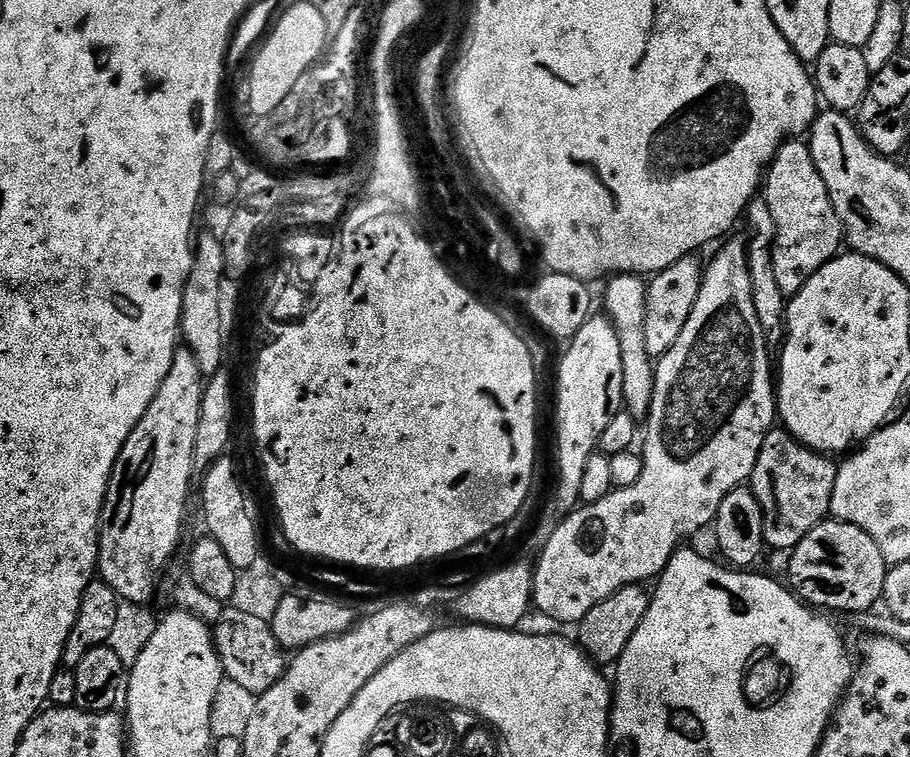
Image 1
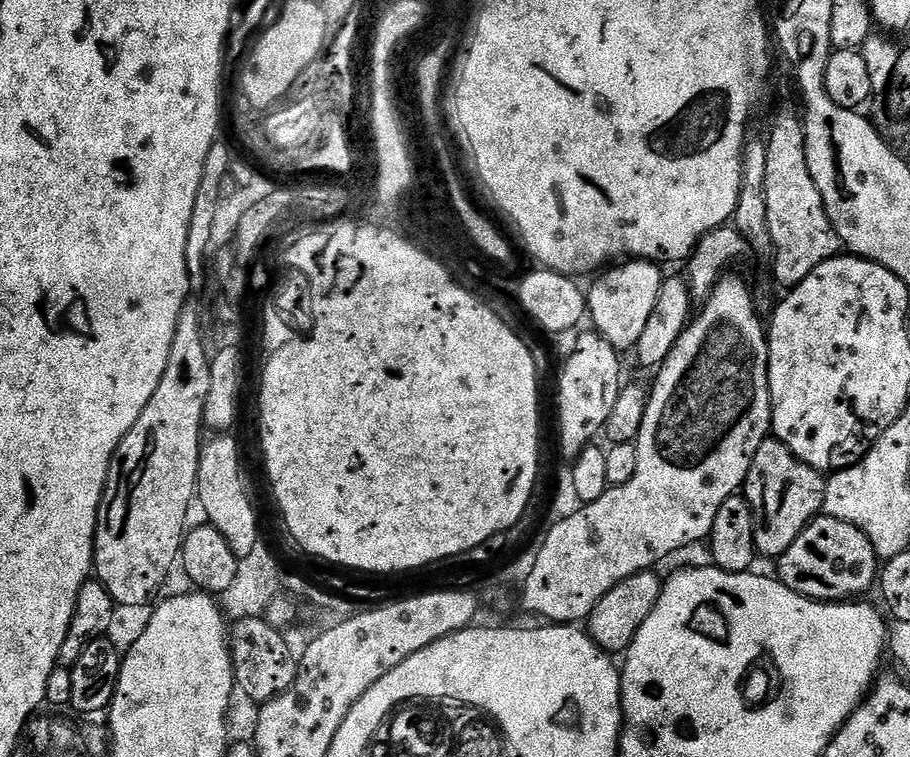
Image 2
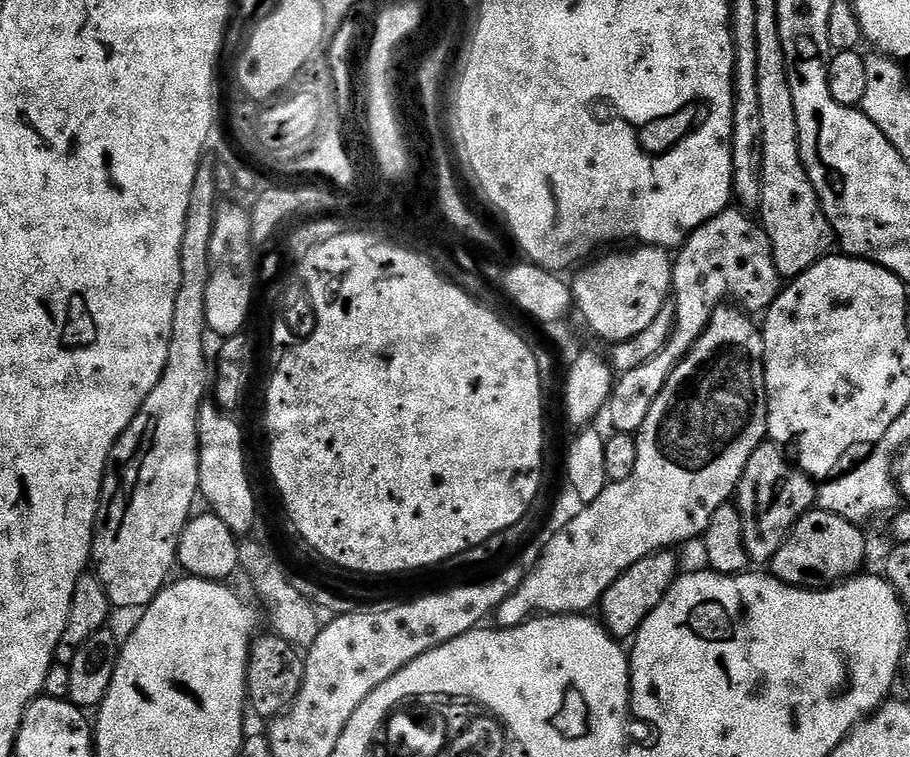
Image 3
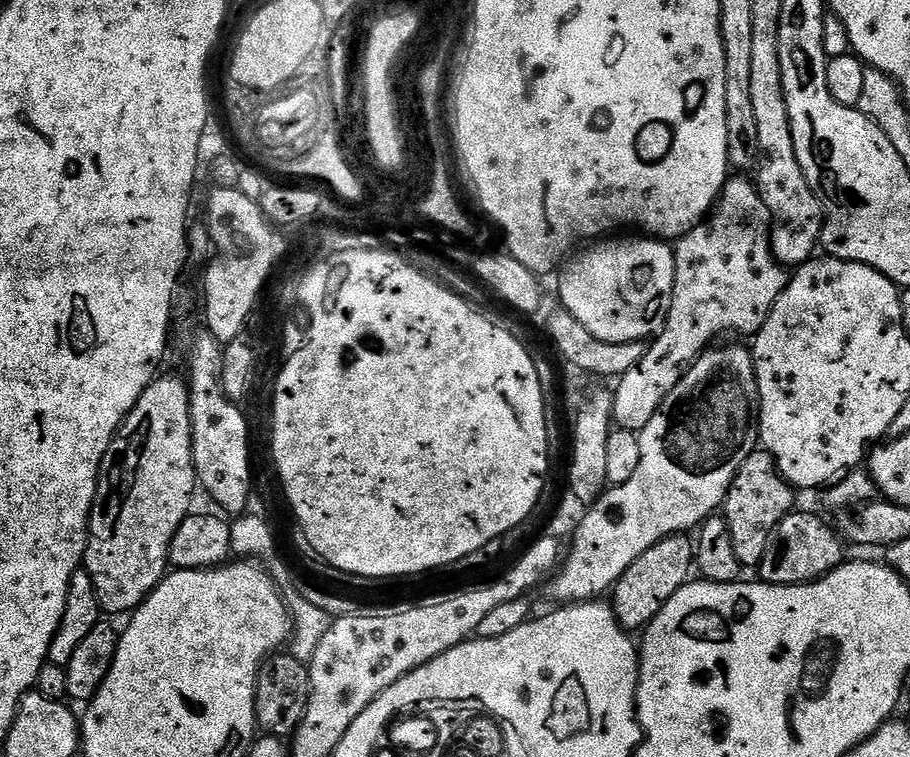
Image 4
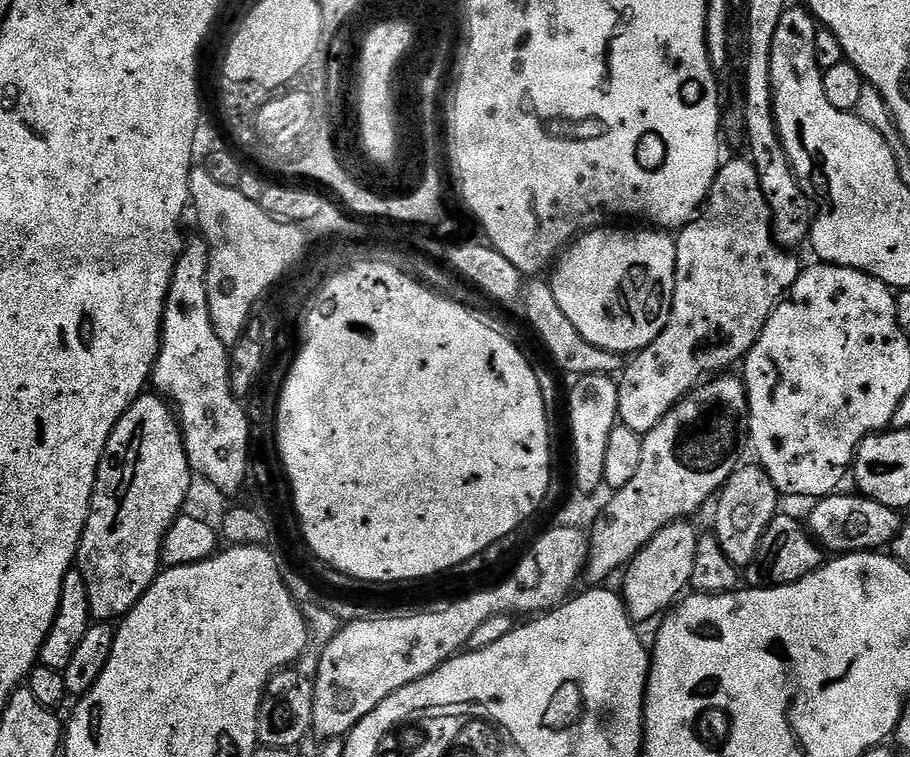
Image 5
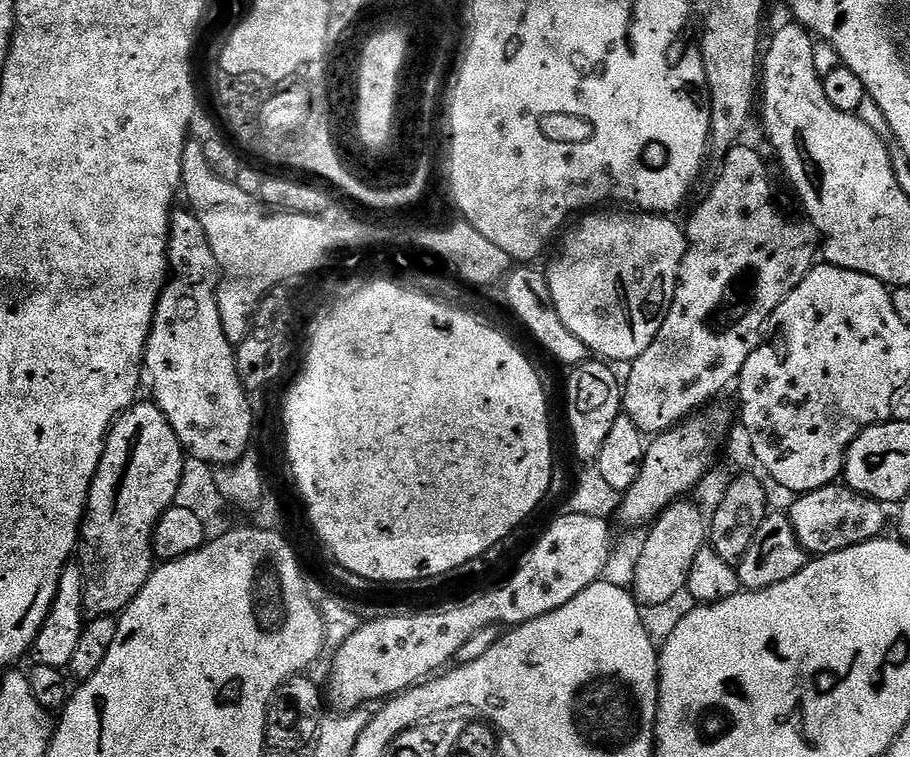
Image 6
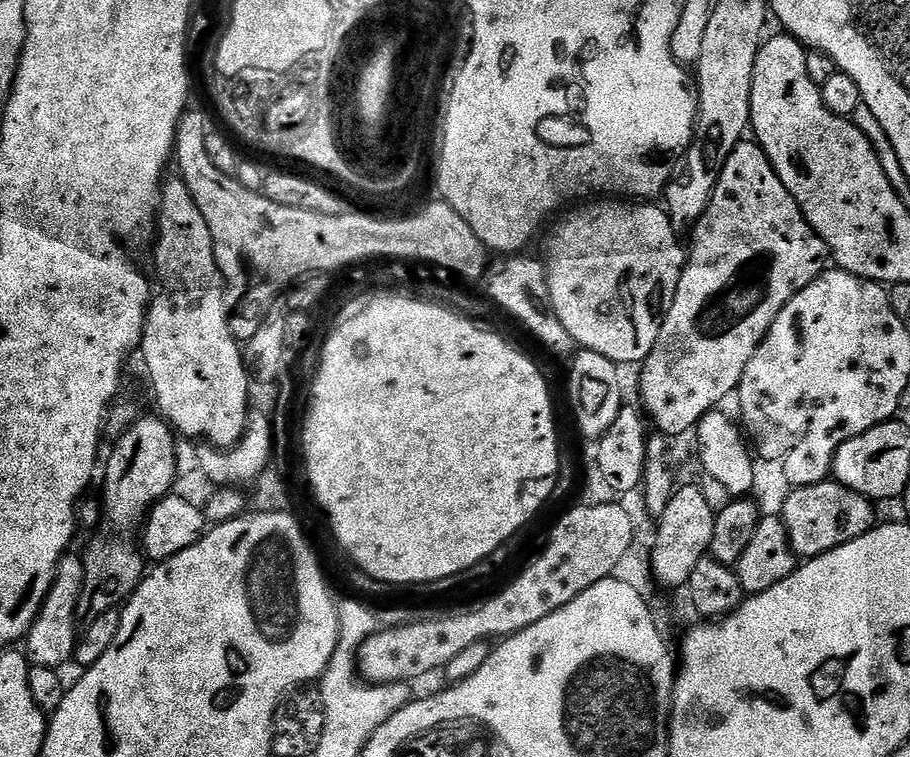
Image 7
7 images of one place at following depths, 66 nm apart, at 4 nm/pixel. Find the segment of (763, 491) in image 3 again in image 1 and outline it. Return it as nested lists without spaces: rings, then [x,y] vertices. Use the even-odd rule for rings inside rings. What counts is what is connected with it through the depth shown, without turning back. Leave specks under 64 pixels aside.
[[[773,430],[766,434],[758,462],[752,471],[750,487],[762,506],[764,542],[769,549],[791,550],[823,520],[829,519],[834,498],[837,461],[798,443],[790,433]]]

